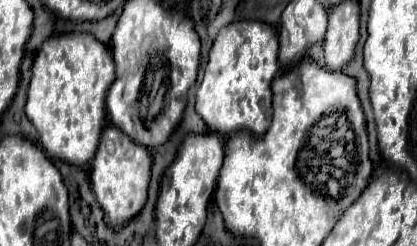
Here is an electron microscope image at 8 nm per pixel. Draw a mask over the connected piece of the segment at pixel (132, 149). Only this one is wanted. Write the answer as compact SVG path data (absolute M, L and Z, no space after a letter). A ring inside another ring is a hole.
M113 125L105 127L101 133L97 153L91 163L91 187L111 227L119 227L127 223L131 217L135 217L141 211L147 199L149 173L151 173L149 149L131 141L121 129Z

